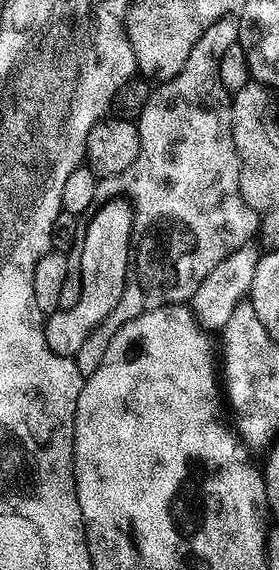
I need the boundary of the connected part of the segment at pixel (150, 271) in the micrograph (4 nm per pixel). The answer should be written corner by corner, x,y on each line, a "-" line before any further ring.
232,16
214,20
214,24
210,24
210,28
206,28
206,32
202,32
198,44
194,44
194,48
190,51
186,64
182,64
182,72
178,72
178,76
174,76
169,82
159,83
151,91
149,99
146,100
146,106
142,108
142,112
136,122
138,136
140,137
138,160
134,160
134,164
130,164
130,168
126,168
126,172
122,172
113,178
103,179
97,185
97,199
113,200
123,196
128,205
132,207
132,244
128,259
128,275
126,276
126,282
122,288
122,296
118,300
118,304
114,304
112,311
90,332
86,344
82,344
82,348
78,348
74,361
80,374
85,376
92,374
94,368
98,368
98,364
102,364
102,356
106,356
106,348
110,344
112,337
118,332
118,328
122,328
122,324
126,324
154,308
187,303
198,288
198,284
202,284
202,280
206,280
206,276
210,276
210,272
214,272
214,268
218,268
218,264
222,264
222,260
226,260
226,256
230,256
238,248
249,245
257,237
261,215
254,208
250,208
250,204
246,204
246,200
242,200
242,192
240,191
240,157
236,151
234,136
232,135
232,94
222,84
222,76
218,72
218,64
222,64
222,56
226,53
226,48
237,45
239,40
240,23

